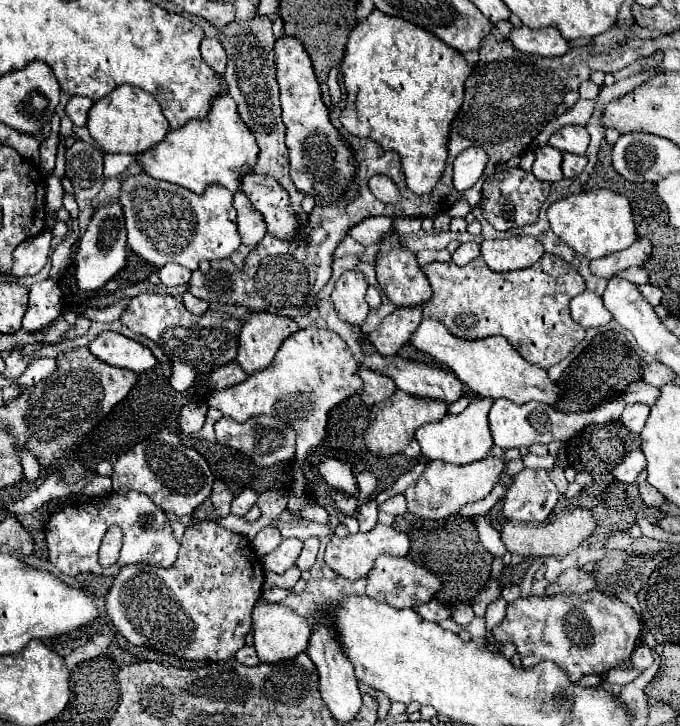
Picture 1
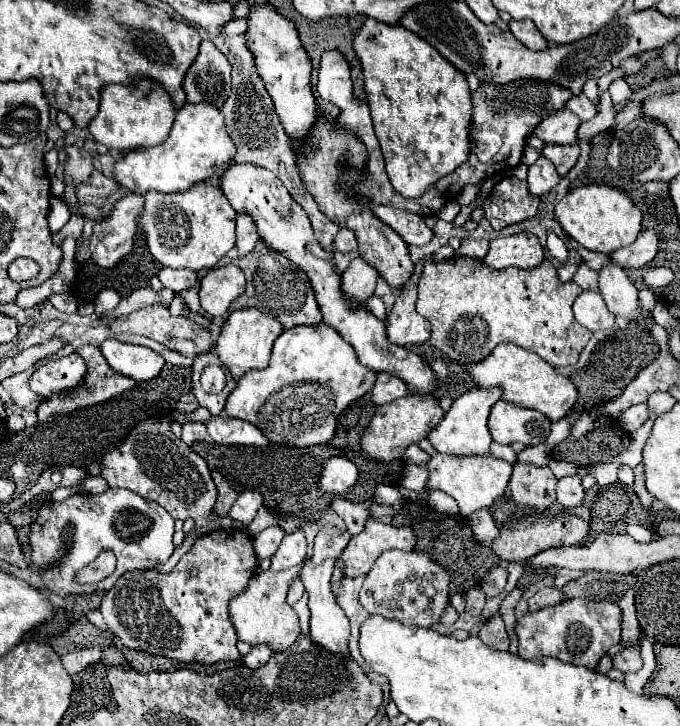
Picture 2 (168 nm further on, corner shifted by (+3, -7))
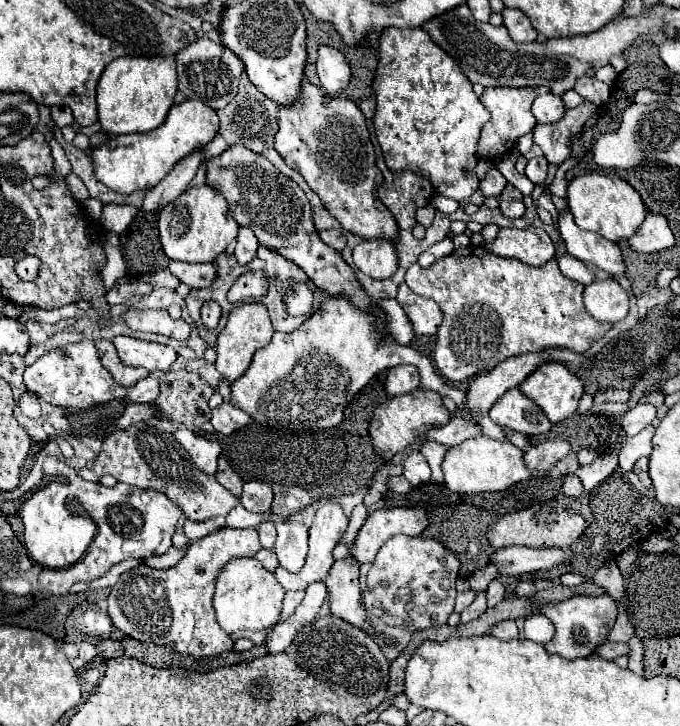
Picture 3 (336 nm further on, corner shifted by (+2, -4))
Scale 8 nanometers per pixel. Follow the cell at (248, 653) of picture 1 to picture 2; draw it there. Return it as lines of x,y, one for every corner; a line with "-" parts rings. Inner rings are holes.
261,643
261,645
255,645
255,647
251,649
251,653
243,657
243,661
245,661
245,665
247,665
247,667
257,669
257,667
263,667
263,665
269,661
269,657
271,657
273,653
275,653
275,651
273,651
273,647
271,647
271,645

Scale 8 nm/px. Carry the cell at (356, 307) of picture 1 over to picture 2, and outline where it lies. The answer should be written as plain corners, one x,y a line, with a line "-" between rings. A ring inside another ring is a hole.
355,257
343,271
343,293
357,303
365,303
377,285
377,269
369,265
363,257

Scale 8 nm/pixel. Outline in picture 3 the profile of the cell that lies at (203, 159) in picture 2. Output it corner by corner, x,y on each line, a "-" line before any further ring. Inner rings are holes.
184,100
180,104
174,104
158,130
150,130
148,134
114,136
108,140
108,144
96,148
92,152
96,178
108,188
122,194
132,194
134,190
148,190
164,180
166,174
182,158
186,158
186,154
192,154
194,150
200,150
202,146
212,142
212,138
218,136
218,128
218,114
204,102

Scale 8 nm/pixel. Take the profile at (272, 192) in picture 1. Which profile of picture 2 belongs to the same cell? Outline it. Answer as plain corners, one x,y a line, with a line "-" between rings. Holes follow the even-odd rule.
233,163
233,165
229,165
229,169
225,169
225,173
219,177
219,181
221,181
221,191
229,199
231,207
235,211
241,211
241,213
247,213
249,217
253,217
257,233
265,241
265,245
283,253
289,261
293,261
307,273
311,287
315,291
319,309
323,313
323,323
333,325
353,345
359,361
365,367
401,377
403,381
407,381
411,393
431,393
435,389
435,375
433,375
431,367
427,367
419,355
407,351
401,345
393,345
387,339
385,323
381,319
377,319
371,311
367,311
365,305
345,299
345,295
341,291
341,273
337,273
337,267
333,263
333,253
325,251
319,245
319,241
313,235
313,227
309,223
307,213
289,195
289,191
283,187
283,183
277,179
275,173
271,173
263,167
257,167
257,165

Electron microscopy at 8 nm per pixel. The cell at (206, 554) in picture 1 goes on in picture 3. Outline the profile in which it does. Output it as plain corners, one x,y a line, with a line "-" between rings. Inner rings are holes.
222,528
200,540
192,540
188,544
184,558
168,570
156,570
142,564
134,570
124,572
118,578
116,586
112,586
112,592
108,596
108,616
118,630
122,630
126,636
138,642
150,640
160,646
172,646
180,654
188,654
194,658
208,658
208,656
218,656
222,652
228,652
234,648
234,642
216,622
214,608
212,608
214,582
222,572
222,568
226,568
226,562
230,562
230,558
252,558
258,550
260,550
260,542
254,528
244,528
244,530

